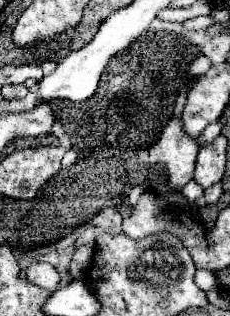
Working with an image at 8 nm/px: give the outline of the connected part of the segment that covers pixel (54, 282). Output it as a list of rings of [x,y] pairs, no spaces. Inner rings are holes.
[[[31,263],[25,273],[31,283],[39,285],[41,289],[45,289],[49,293],[53,293],[61,285],[61,277],[59,277],[57,269],[49,263]]]

